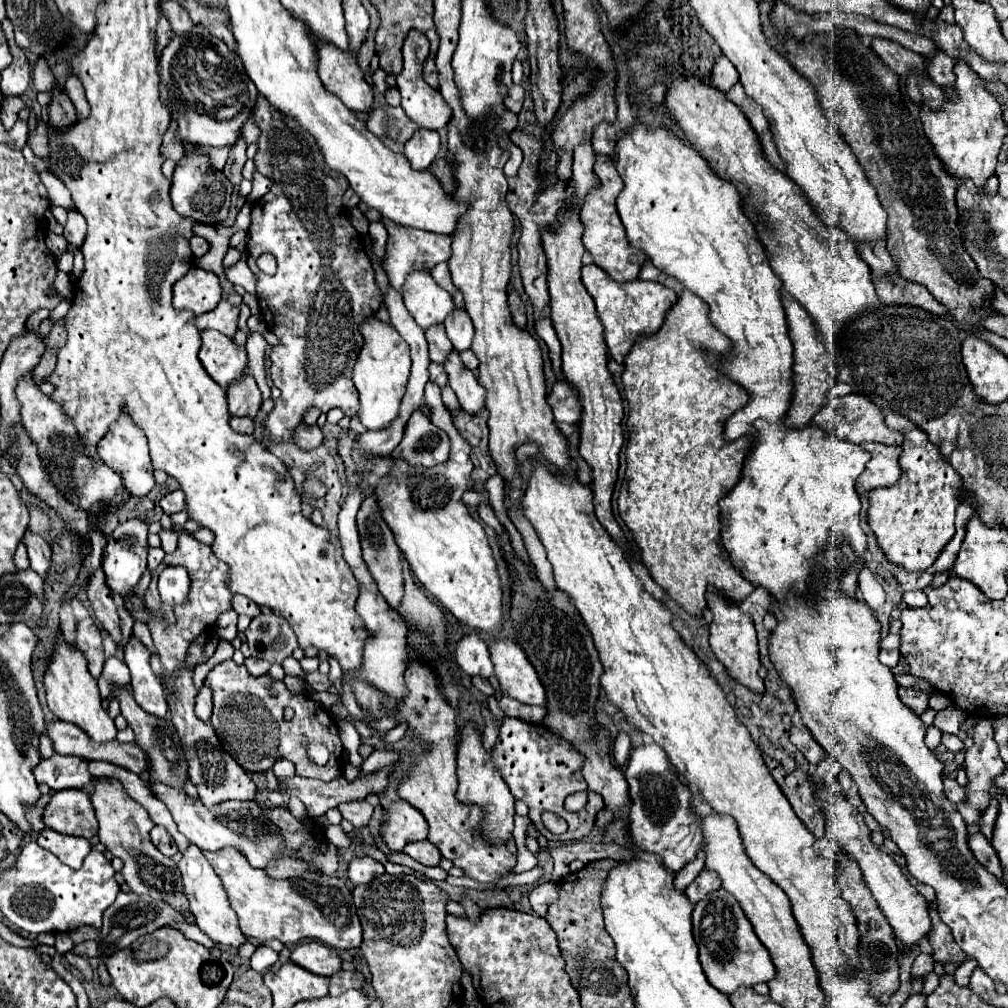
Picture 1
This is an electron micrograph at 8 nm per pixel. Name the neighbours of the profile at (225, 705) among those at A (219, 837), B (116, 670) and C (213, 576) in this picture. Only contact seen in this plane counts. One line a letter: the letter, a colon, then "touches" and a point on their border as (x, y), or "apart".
A: apart
B: apart
C: touches (226, 750)

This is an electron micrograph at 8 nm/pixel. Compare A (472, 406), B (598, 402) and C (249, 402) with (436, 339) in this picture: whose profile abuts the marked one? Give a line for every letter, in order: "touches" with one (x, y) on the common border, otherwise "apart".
A: touches (448, 357)
B: apart
C: apart

